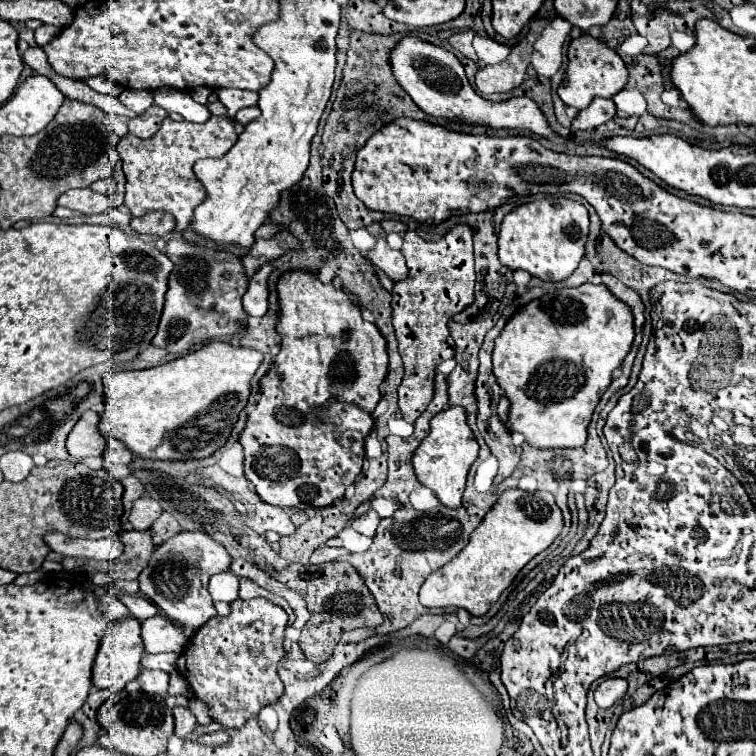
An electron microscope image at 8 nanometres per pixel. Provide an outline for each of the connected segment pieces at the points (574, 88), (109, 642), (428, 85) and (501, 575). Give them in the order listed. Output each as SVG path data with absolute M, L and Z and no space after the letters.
M583 33L581 37L569 43L567 57L569 63L567 63L565 79L557 91L565 105L571 105L575 109L585 109L593 97L613 97L627 85L629 73L623 59L611 47L607 47L605 41L595 39L589 33Z
M125 617L121 621L115 621L99 647L95 665L93 665L93 685L97 689L107 689L111 693L119 693L125 689L127 681L137 679L137 675L141 673L141 655L143 655L143 643L139 637L139 621L135 617Z
M415 35L403 37L403 39L393 47L393 51L391 51L391 55L389 55L389 65L391 65L393 77L397 79L397 83L409 93L409 97L411 97L425 113L429 113L429 115L433 115L433 117L461 119L463 123L481 123L481 125L489 125L489 127L495 127L495 129L499 129L499 127L523 129L523 131L533 131L533 133L537 133L537 135L549 137L549 139L555 141L555 143L565 143L565 145L571 145L571 143L573 143L573 141L565 141L565 139L557 137L557 135L549 129L549 125L547 125L541 109L537 107L537 103L531 101L531 99L527 99L527 97L515 97L515 99L509 99L509 101L503 101L503 103L491 103L491 101L485 101L483 97L479 97L479 95L473 91L473 87L469 85L461 61L459 61L451 51L441 49L441 47L437 47L437 45L433 45L433 43L427 43L427 41L419 39L419 37L415 37Z
M521 489L503 491L479 527L471 533L465 549L447 565L433 571L419 593L423 607L463 607L471 615L485 615L509 587L517 573L541 551L545 551L563 529L561 509L547 491L527 493Z

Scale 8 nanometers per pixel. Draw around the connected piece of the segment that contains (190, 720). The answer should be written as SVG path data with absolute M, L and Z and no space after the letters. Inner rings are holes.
M183 705L173 707L173 717L175 717L175 735L181 737L181 739L185 739L197 725L191 711L187 707L183 707Z

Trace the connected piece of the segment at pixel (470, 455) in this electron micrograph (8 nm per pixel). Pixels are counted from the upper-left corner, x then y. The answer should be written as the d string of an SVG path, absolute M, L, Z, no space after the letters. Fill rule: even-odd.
M445 407L431 419L431 433L429 437L425 437L425 441L413 455L413 467L417 479L425 487L429 487L443 505L455 509L461 505L465 479L477 455L479 455L479 443L467 425L467 411L463 407Z

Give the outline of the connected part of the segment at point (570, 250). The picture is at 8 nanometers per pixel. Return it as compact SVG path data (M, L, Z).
M539 199L509 211L499 231L499 261L517 271L529 271L543 281L563 281L579 265L585 255L589 235L587 207L573 199Z

